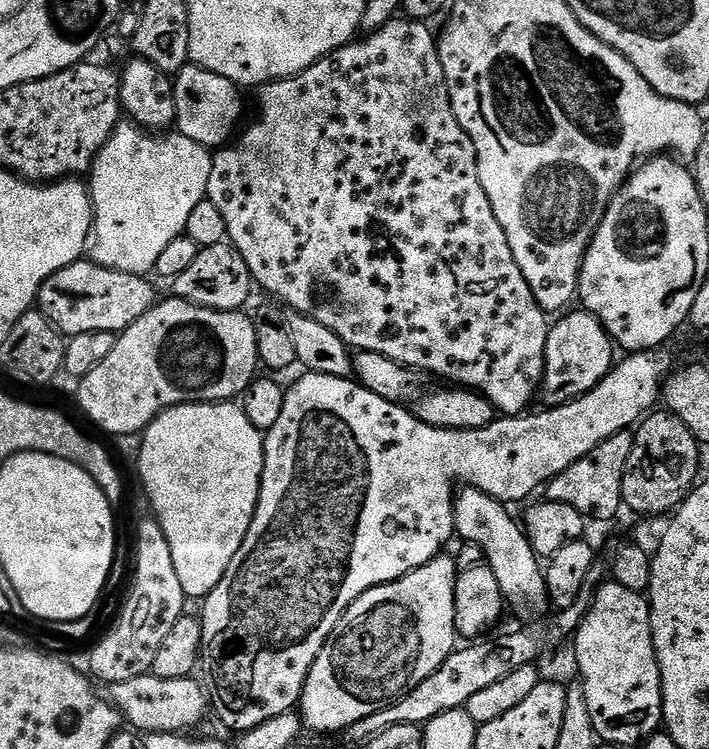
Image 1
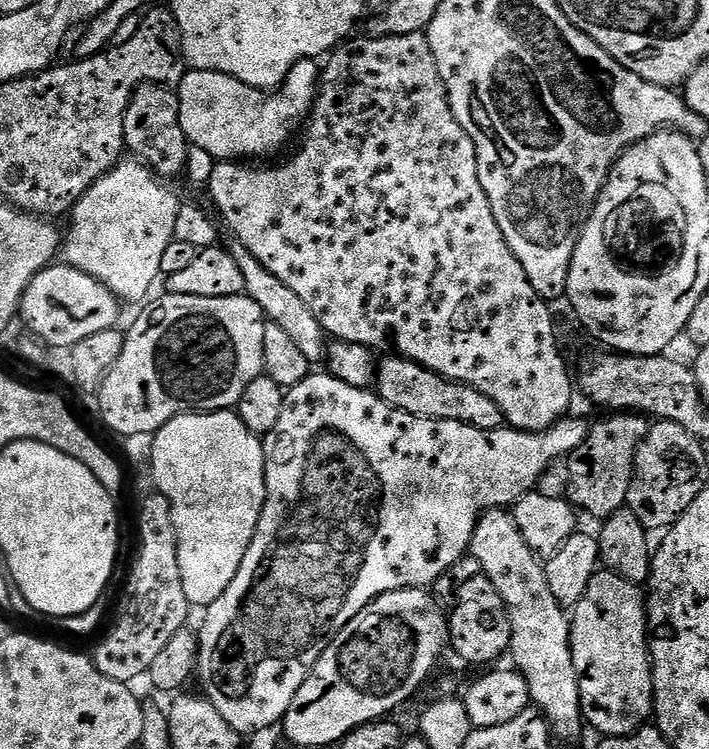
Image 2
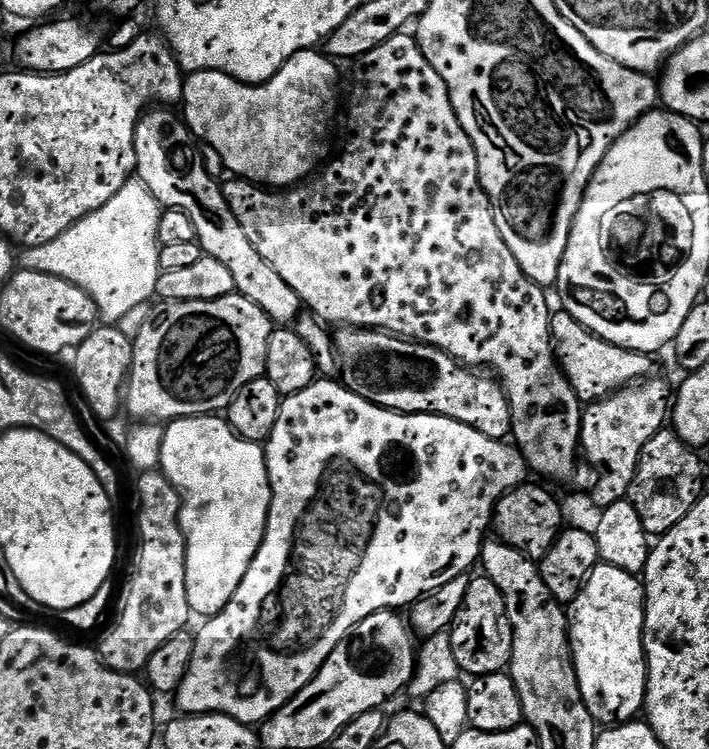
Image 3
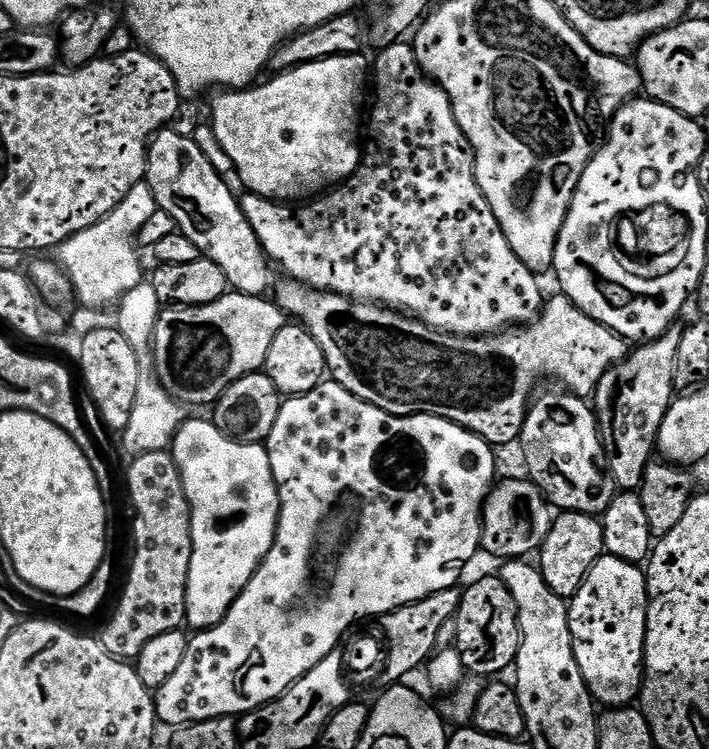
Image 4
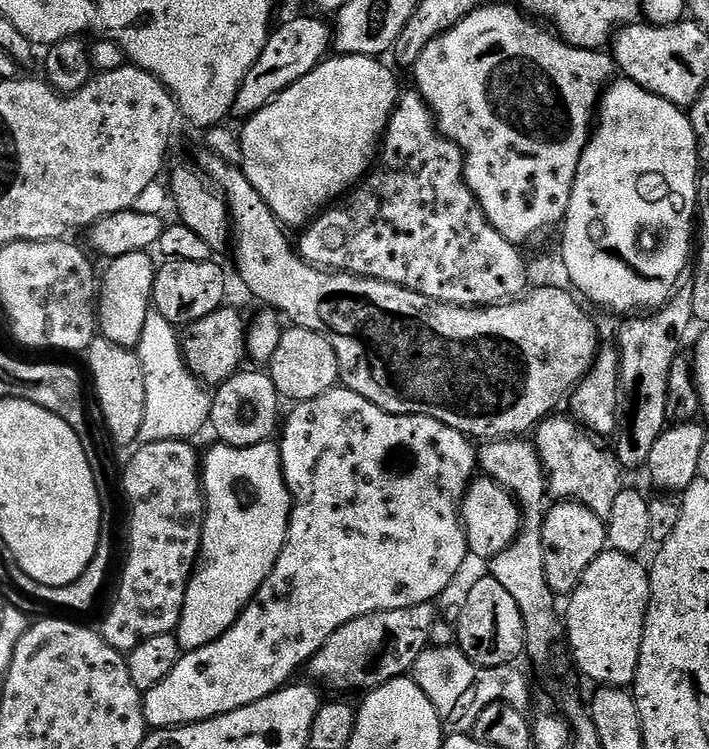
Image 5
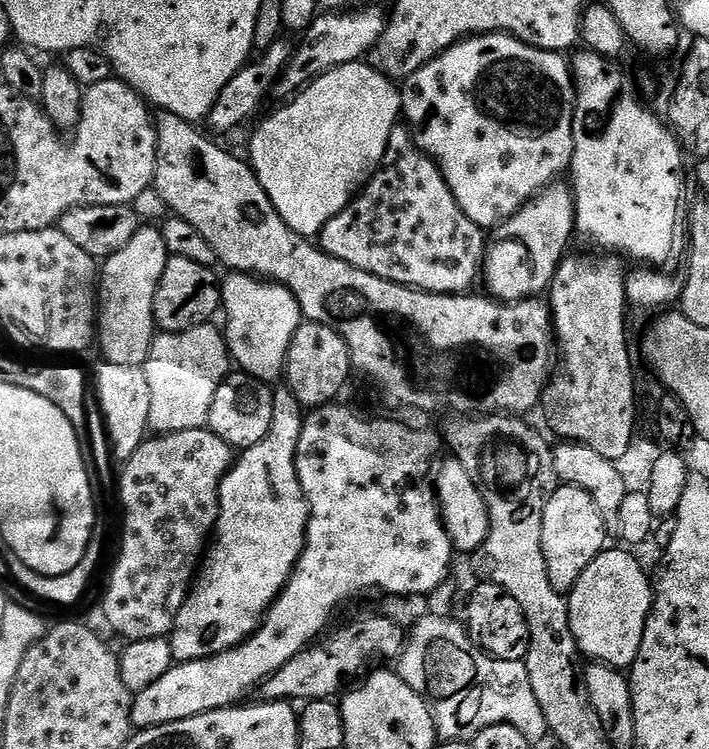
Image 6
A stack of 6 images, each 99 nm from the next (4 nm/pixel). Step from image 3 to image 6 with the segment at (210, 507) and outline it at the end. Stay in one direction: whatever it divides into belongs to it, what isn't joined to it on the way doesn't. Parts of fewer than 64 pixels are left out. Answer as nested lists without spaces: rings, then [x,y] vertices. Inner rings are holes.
[[[280,386],[280,389],[277,387],[274,395],[276,401],[274,402],[274,418],[270,426],[270,434],[266,434],[266,438],[262,442],[243,449],[239,453],[238,459],[233,463],[232,469],[224,476],[224,480],[220,484],[220,516],[216,520],[214,529],[216,537],[211,541],[210,547],[199,565],[198,575],[195,577],[186,602],[182,606],[170,633],[173,661],[205,660],[214,654],[222,654],[226,650],[237,648],[242,641],[254,635],[259,630],[260,625],[264,623],[269,609],[280,596],[282,589],[288,585],[288,579],[292,577],[292,572],[296,569],[296,564],[300,560],[300,555],[304,549],[304,535],[308,530],[308,498],[304,494],[304,488],[296,473],[296,451],[298,450],[298,438],[302,434],[306,412],[298,402],[298,398],[287,386]]]

